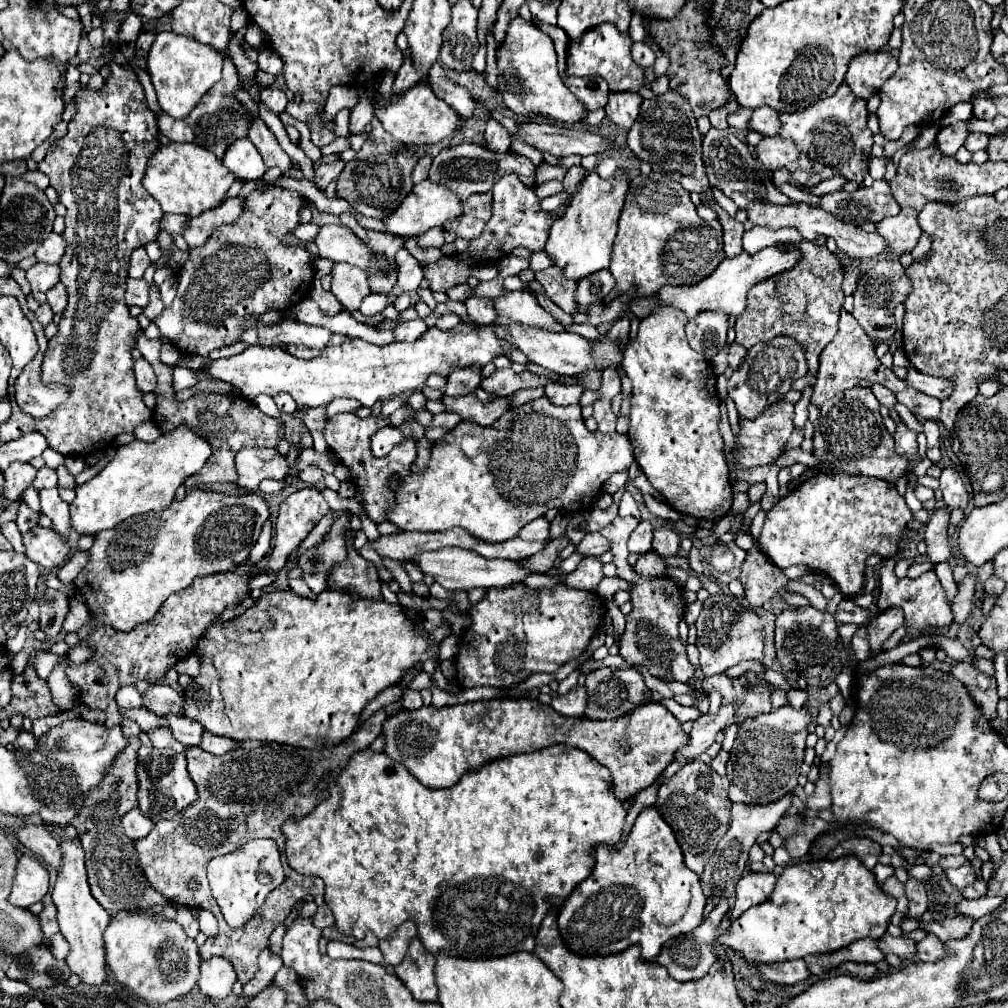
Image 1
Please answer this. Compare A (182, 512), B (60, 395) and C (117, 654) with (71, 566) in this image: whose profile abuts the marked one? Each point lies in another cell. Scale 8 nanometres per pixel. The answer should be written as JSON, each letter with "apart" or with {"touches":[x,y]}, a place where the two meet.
{"A":{"touches":[88,560]},"B":"apart","C":"apart"}

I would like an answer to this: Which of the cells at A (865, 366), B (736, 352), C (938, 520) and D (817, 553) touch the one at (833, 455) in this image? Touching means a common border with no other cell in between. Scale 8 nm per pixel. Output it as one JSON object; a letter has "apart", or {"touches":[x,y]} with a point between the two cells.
{"A":{"touches":[844,390]},"B":"apart","C":"apart","D":{"touches":[867,476]}}

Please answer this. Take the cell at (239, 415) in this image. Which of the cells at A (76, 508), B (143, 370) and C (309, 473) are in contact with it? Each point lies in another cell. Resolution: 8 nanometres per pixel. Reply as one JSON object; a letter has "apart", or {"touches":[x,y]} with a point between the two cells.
{"A":{"touches":[199,436]},"B":{"touches":[153,372]},"C":"apart"}

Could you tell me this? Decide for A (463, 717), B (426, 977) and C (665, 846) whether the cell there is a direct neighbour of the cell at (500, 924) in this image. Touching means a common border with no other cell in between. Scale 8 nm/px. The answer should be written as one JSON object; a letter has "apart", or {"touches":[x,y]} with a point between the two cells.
{"A":{"touches":[508,756]},"B":{"touches":[424,946]},"C":{"touches":[575,886]}}

